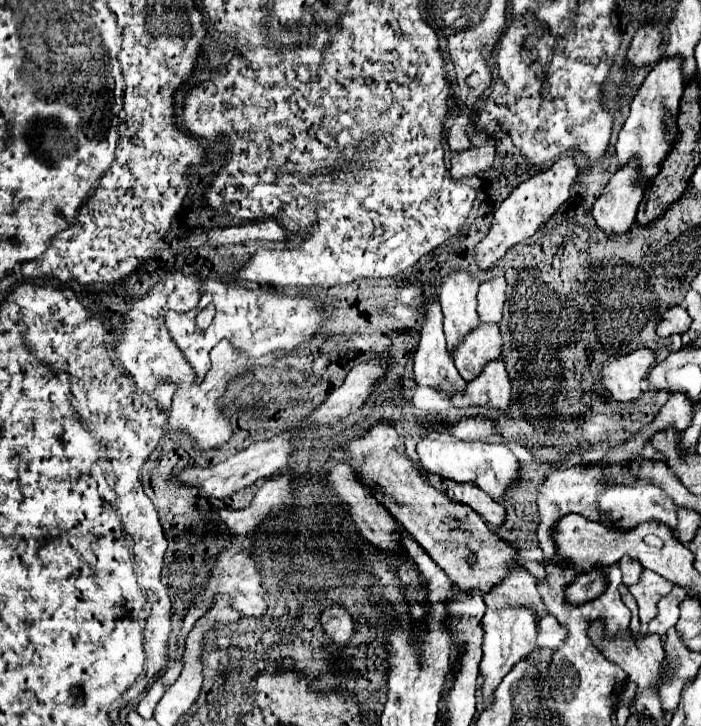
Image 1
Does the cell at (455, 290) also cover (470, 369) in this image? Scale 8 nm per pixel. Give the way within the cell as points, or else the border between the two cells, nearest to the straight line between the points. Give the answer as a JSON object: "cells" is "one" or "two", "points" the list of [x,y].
{"cells":"two","points":[[451,352],[453,352],[453,350],[458,346],[458,343],[460,343],[460,341],[472,329],[474,329],[474,327],[477,327],[480,322]]}

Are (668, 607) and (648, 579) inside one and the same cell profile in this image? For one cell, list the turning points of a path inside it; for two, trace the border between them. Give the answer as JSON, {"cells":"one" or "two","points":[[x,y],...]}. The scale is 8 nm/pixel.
{"cells":"two","points":[[644,627],[657,615],[657,604],[668,593],[670,593],[670,591],[672,591],[672,589],[675,586]]}

